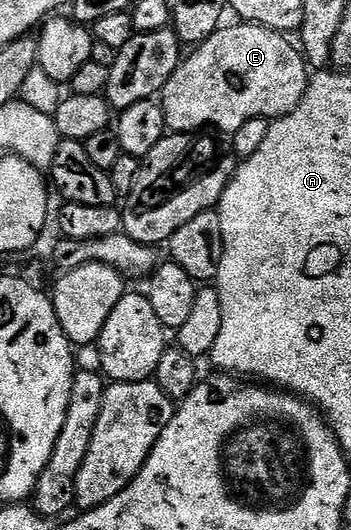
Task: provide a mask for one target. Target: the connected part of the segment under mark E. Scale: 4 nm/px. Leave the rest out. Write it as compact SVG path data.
M235 22L222 26L217 32L195 50L181 59L174 70L170 82L166 82L158 97L169 129L176 132L196 132L217 128L220 132L231 134L238 126L246 126L250 118L279 118L293 112L300 104L304 91L308 88L310 68L301 49L291 44L289 37L282 32L263 28L261 24Z

